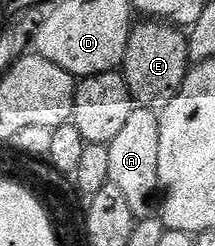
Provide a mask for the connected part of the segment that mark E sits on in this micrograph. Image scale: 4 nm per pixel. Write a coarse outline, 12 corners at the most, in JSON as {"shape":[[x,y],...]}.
{"shape":[[132,27],[121,71],[136,105],[158,114],[187,77],[187,37]]}

